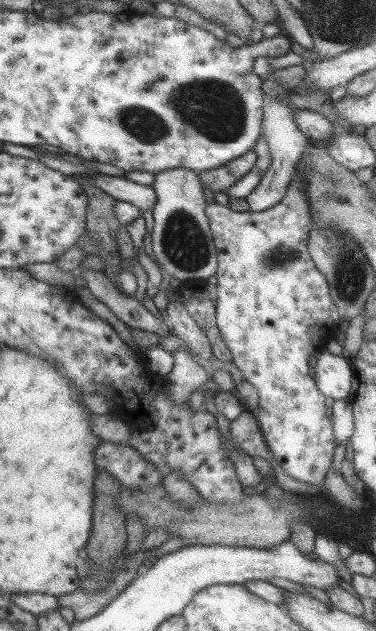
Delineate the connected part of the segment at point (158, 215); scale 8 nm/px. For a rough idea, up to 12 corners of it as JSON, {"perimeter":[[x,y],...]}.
{"perimeter":[[198,173],[152,183],[152,255],[180,281],[208,280],[216,248]]}

